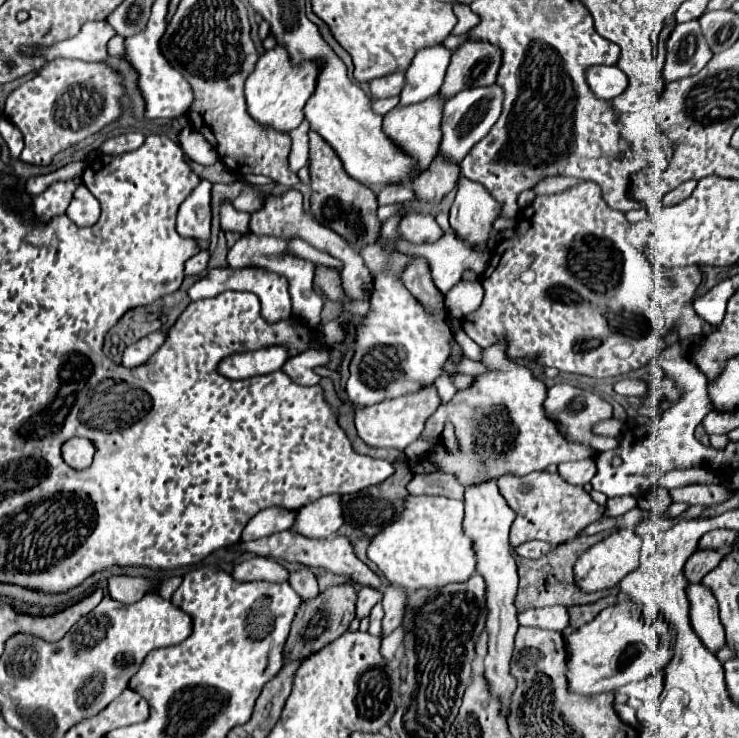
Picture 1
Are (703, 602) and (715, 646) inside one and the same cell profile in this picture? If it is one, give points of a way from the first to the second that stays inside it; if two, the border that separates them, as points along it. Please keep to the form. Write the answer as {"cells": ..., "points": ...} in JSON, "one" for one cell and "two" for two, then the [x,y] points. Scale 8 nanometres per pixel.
{"cells":"one","points":[[703,624]]}

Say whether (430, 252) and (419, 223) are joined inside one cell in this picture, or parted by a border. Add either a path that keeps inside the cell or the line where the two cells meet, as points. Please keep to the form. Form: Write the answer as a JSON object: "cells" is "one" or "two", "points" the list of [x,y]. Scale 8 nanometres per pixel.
{"cells":"two","points":[[400,238],[418,245],[430,244],[439,240],[439,238],[441,238],[441,236],[443,236],[444,233]]}

